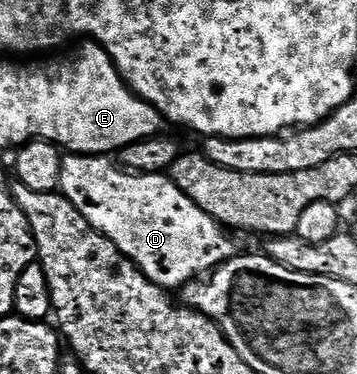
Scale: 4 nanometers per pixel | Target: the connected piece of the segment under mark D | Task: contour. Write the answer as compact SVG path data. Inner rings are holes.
M66 153L58 187L96 231L116 243L119 251L161 289L181 290L194 278L239 256L240 249L226 237L226 226L191 205L188 195L166 173L127 171L106 155Z

